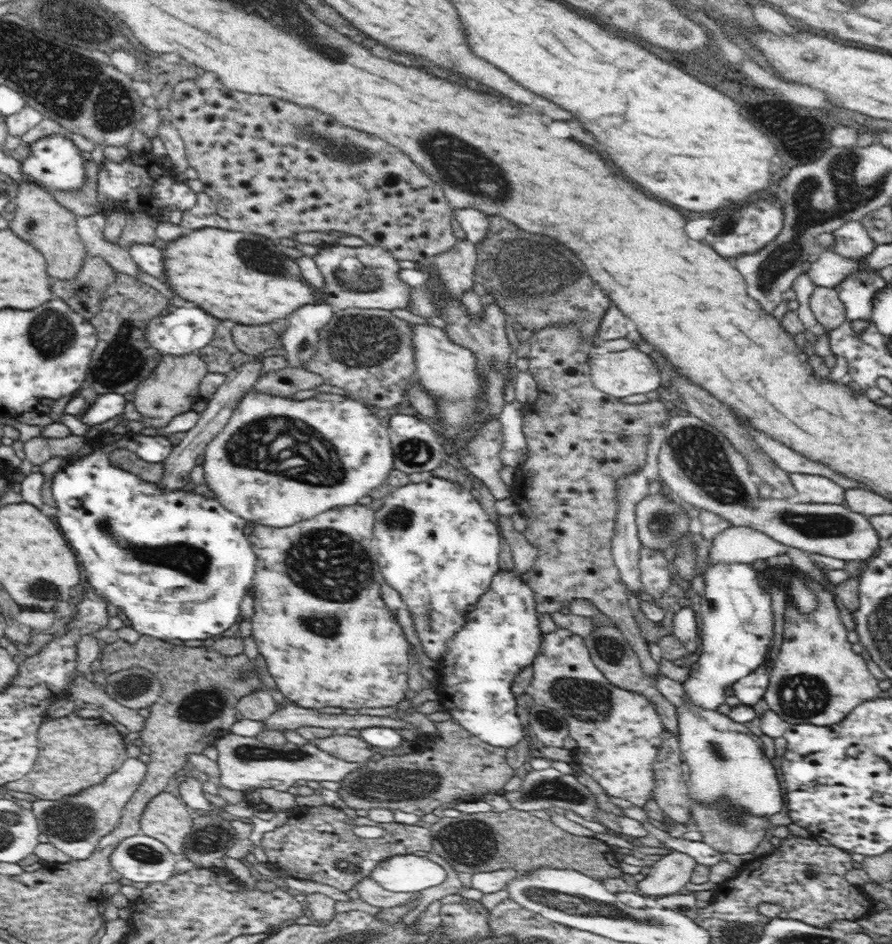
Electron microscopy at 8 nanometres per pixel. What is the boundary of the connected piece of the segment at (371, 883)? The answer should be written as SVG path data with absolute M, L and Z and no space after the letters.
M370 877L358 882L353 889L360 895L360 899L379 910L404 906L404 904L412 904L412 902L418 903L421 897L418 892L389 892Z

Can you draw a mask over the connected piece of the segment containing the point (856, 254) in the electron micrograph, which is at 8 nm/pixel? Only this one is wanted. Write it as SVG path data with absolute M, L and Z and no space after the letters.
M861 221L845 222L832 234L836 242L831 250L850 260L862 260L876 246Z

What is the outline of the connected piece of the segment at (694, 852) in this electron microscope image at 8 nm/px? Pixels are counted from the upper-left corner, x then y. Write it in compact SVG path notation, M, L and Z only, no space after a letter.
M643 822L642 827L644 827L650 835L652 834L663 842L668 848L692 856L699 864L711 867L722 861L721 851L714 850L704 841L690 841L682 837L674 838L670 836L668 831L656 828L656 826L653 826L650 822Z

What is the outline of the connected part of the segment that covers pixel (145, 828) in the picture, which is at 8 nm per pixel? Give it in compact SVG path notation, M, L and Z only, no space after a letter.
M173 787L148 801L142 812L141 832L165 844L175 855L182 854L193 815L190 808L178 800Z

